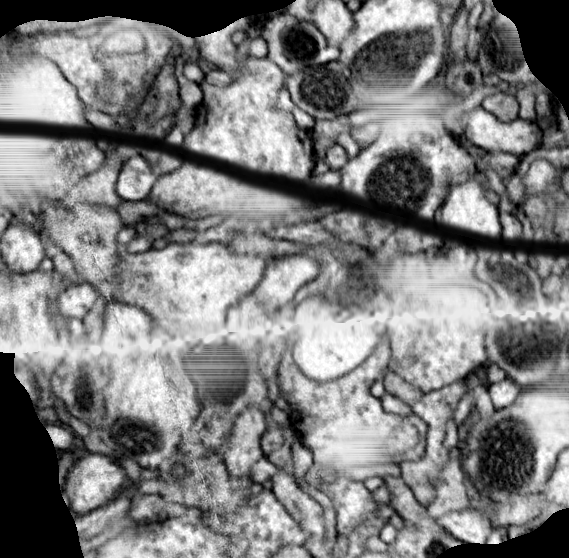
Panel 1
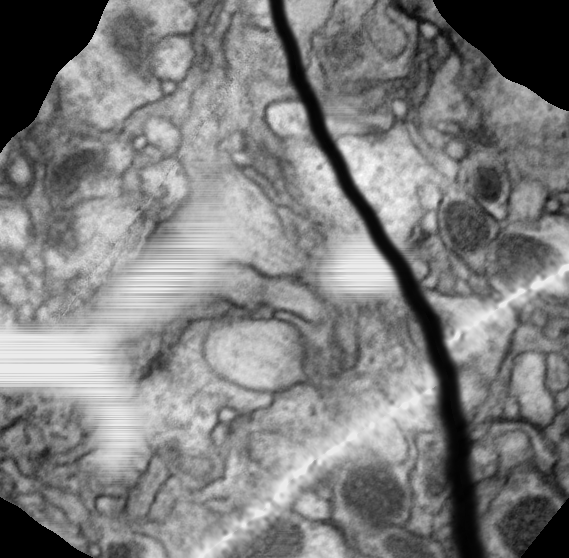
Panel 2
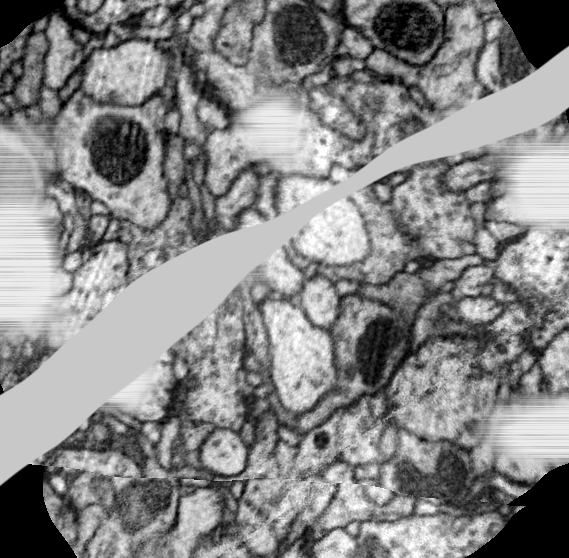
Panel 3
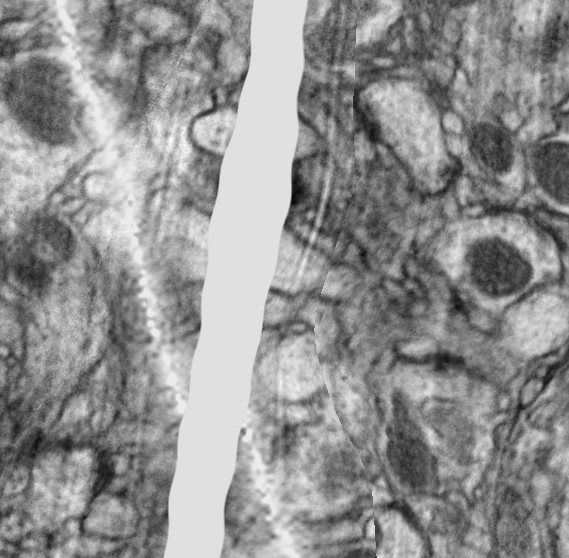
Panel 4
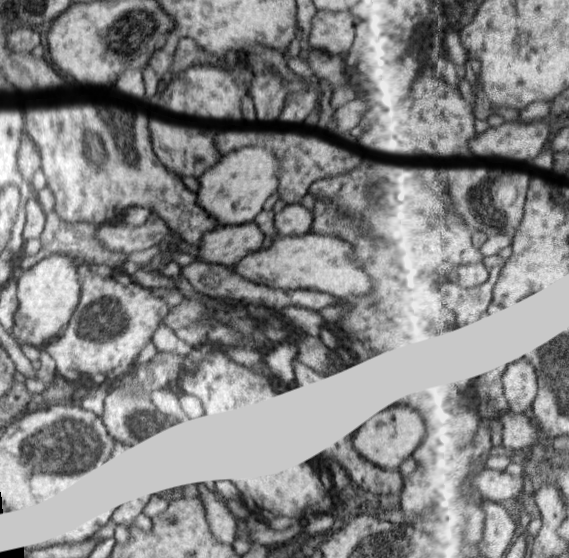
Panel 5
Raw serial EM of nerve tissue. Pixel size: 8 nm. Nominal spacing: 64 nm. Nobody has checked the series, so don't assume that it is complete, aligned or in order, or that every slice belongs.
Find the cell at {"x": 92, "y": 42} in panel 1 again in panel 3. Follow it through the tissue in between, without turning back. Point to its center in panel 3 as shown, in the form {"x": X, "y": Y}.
{"x": 145, "y": 513}

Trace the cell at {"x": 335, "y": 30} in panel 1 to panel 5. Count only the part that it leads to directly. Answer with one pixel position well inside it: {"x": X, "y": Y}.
{"x": 126, "y": 514}

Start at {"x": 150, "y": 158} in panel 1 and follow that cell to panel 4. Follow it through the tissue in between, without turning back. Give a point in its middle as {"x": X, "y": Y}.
{"x": 336, "y": 142}

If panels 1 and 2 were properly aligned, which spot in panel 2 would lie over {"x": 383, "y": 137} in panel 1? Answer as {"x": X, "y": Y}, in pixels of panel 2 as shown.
{"x": 459, "y": 302}

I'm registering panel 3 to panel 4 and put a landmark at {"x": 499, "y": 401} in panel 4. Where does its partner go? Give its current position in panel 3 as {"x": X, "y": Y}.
{"x": 185, "y": 24}

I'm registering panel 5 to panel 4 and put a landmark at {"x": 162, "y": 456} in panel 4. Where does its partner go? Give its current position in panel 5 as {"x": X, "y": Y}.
{"x": 307, "y": 108}

